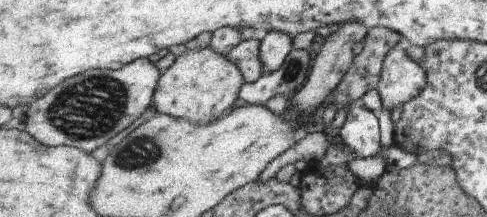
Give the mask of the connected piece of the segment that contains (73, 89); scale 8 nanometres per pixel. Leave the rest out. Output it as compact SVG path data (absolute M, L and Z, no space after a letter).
M140 59L120 71L88 71L88 75L68 79L29 106L27 129L40 143L74 145L88 153L96 151L150 109L163 72L154 61Z

